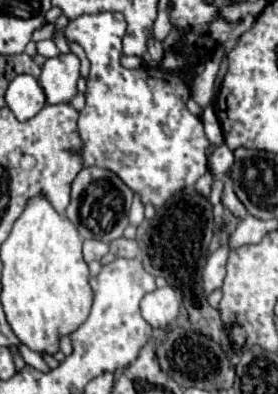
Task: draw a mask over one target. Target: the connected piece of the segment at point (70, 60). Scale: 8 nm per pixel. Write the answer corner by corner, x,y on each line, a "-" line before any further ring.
67,53
45,61
39,85
45,91
47,103
59,105
71,103
71,99
77,95
77,79
79,79
79,59
73,53

